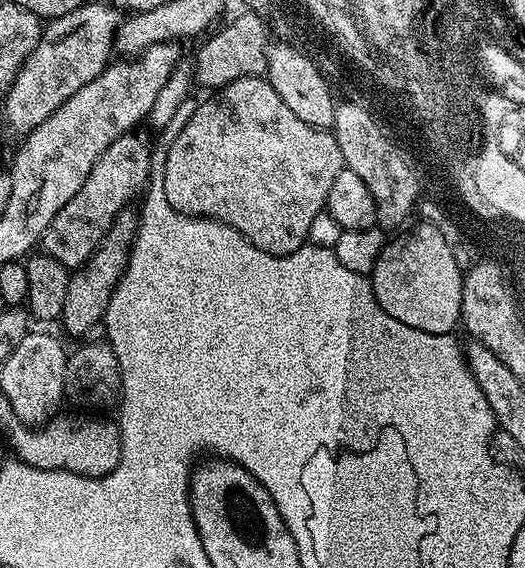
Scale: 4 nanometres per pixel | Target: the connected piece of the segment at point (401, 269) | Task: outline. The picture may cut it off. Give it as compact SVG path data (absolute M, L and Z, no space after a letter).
M419 222L411 232L403 236L387 239L386 245L380 250L380 258L376 258L376 266L369 274L370 291L376 302L396 322L404 322L404 326L412 326L412 330L424 330L424 334L453 333L459 327L462 318L462 295L464 293L464 268L457 264L456 254L447 238L439 235L436 225Z

